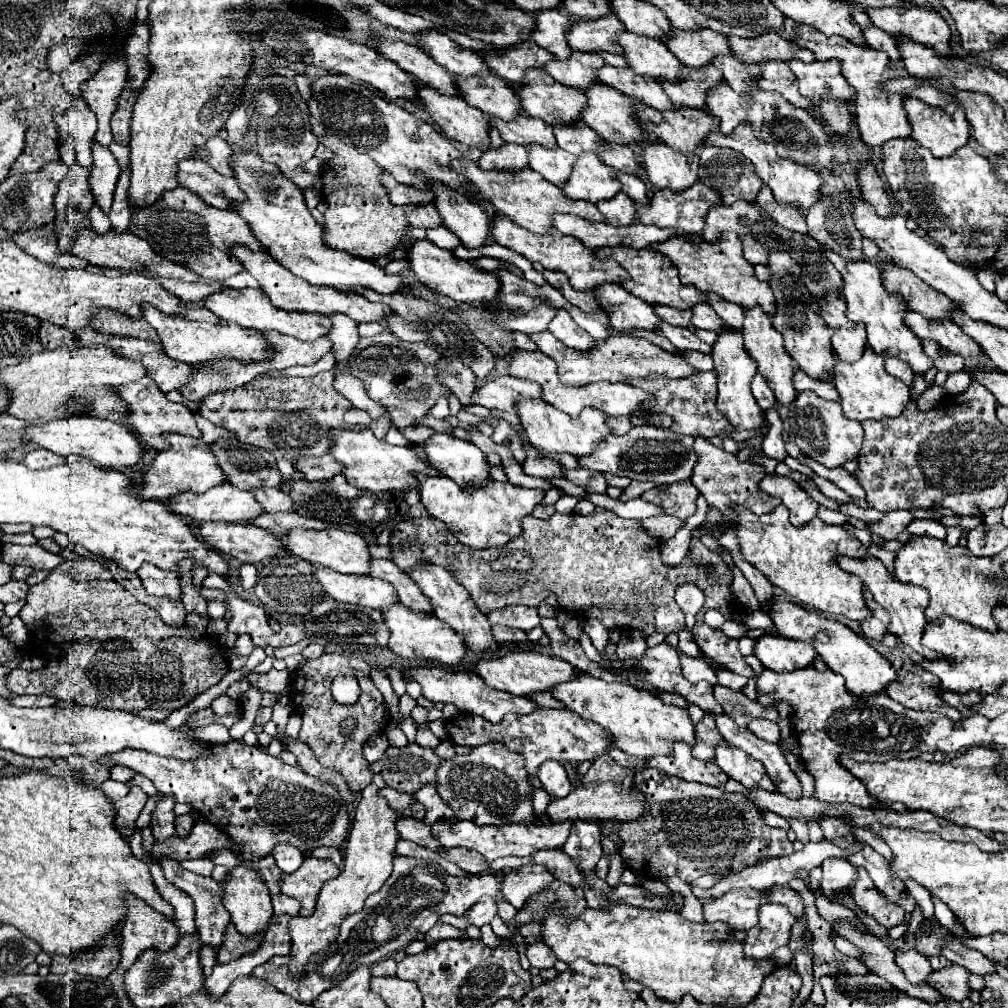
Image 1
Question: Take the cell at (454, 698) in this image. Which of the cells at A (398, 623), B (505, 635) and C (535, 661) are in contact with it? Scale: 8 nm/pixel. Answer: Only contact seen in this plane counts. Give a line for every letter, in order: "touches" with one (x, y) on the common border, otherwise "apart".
A: touches (447, 670)
B: apart
C: touches (497, 688)

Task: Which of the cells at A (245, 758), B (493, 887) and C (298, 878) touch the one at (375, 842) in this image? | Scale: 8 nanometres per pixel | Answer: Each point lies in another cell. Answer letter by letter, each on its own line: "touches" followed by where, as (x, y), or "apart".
A: touches (348, 831)
B: touches (326, 945)
C: touches (325, 882)

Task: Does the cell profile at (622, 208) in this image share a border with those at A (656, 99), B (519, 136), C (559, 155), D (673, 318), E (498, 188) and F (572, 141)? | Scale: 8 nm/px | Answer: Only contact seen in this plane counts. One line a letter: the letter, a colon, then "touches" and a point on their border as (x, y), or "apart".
A: apart
B: apart
C: apart
D: apart
E: touches (598, 209)
F: apart

